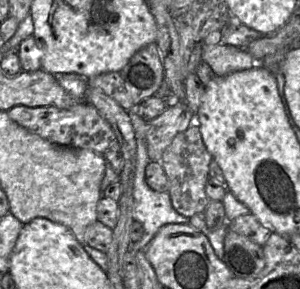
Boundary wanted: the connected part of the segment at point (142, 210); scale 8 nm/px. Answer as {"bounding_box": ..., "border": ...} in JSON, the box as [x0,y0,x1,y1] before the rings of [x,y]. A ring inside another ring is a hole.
{"bounding_box":[129,107,189,250],"border":[[[135,107],[129,110],[129,116],[131,119],[132,126],[134,128],[137,151],[136,151],[136,166],[135,166],[135,177],[134,177],[134,188],[133,188],[133,219],[139,221],[142,226],[144,233],[142,237],[134,243],[130,241],[130,250],[144,250],[154,235],[159,229],[168,223],[188,223],[189,218],[178,213],[172,206],[169,192],[158,192],[151,189],[145,180],[145,169],[148,163],[151,161],[147,152],[147,121],[139,116],[136,112]]]}

